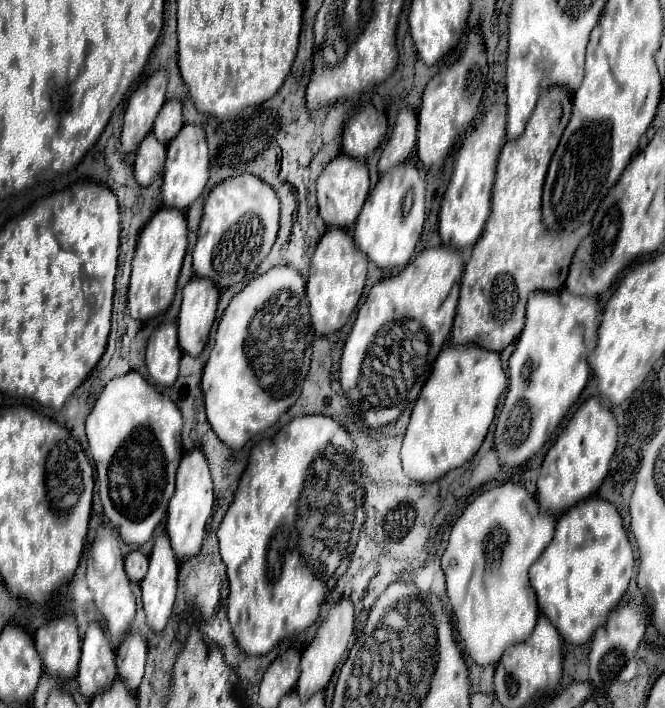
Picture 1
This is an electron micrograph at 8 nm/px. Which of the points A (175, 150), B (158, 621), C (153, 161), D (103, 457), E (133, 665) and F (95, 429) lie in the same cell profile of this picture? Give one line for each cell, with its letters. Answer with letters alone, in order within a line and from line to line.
A
B
C
D F
E

